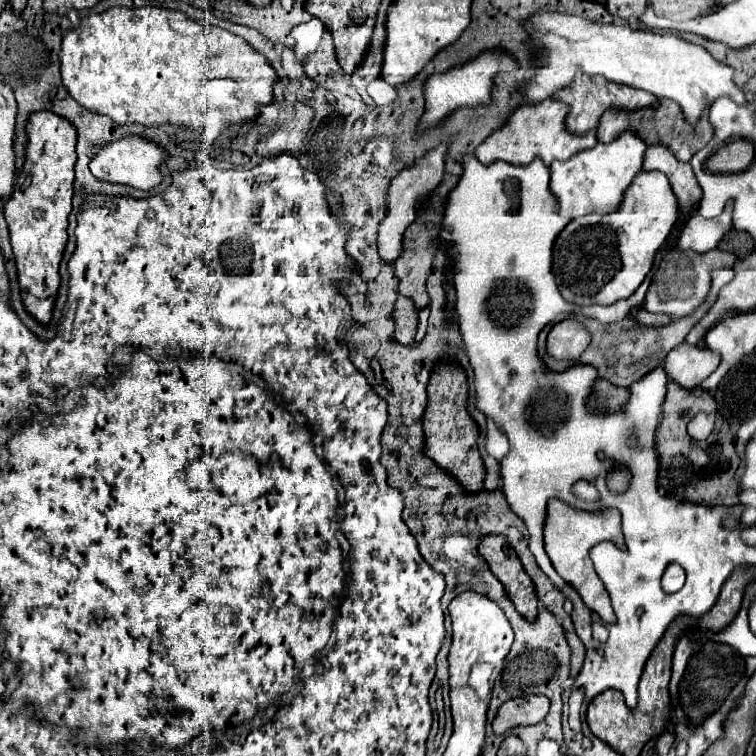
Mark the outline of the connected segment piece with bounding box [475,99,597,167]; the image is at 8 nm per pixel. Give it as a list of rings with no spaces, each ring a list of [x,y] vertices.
[[[545,99],[535,105],[523,103],[501,129],[493,131],[485,139],[485,143],[481,143],[475,149],[475,157],[481,163],[493,163],[501,159],[511,165],[529,165],[533,159],[541,159],[549,167],[553,161],[567,161],[575,153],[595,147],[597,143],[595,131],[585,133],[585,135],[573,135],[567,131],[565,127],[567,113],[569,113],[569,105],[557,99]]]

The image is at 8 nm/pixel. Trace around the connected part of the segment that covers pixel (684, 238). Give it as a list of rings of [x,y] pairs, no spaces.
[[[729,201],[725,205],[725,211],[715,219],[693,215],[681,231],[679,249],[697,251],[697,253],[707,253],[715,249],[721,237],[731,229],[731,213],[733,213],[733,201]]]

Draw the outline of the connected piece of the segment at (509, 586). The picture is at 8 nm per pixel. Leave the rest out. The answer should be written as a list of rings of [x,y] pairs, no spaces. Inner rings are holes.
[[[485,535],[485,539],[479,541],[479,555],[487,561],[491,573],[503,583],[507,597],[513,601],[515,609],[533,621],[539,613],[535,585],[523,571],[523,565],[507,539],[503,535]]]

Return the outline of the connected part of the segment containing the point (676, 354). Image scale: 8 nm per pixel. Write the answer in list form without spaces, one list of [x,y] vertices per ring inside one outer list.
[[[681,343],[665,359],[665,371],[671,381],[679,383],[685,389],[701,385],[719,365],[721,355],[709,351],[707,347]]]

